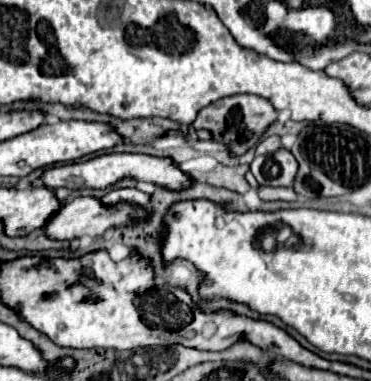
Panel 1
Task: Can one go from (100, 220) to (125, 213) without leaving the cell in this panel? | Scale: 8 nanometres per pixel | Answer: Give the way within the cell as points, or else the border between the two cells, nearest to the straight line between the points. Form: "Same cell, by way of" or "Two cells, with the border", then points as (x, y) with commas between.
Same cell, by way of (112, 217)

